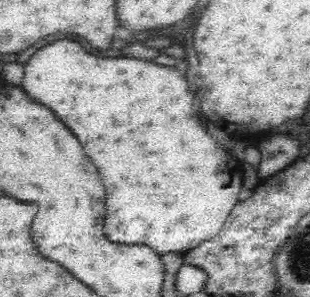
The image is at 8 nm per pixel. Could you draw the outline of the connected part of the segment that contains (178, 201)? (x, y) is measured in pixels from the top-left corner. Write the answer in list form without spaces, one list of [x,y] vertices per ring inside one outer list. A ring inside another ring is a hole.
[[[59,39],[55,43],[49,43],[47,47],[39,49],[31,59],[24,63],[25,77],[23,77],[23,91],[27,93],[27,97],[43,107],[49,107],[49,111],[53,111],[53,115],[67,125],[67,129],[79,139],[79,143],[83,145],[87,157],[93,161],[93,165],[97,167],[97,171],[101,171],[99,175],[103,177],[105,183],[105,191],[107,191],[107,215],[105,215],[105,231],[109,241],[116,244],[123,244],[127,247],[135,247],[136,245],[145,244],[154,249],[159,255],[165,253],[182,254],[186,250],[193,249],[208,239],[215,237],[225,226],[228,215],[236,206],[237,195],[241,191],[241,165],[235,165],[235,159],[205,131],[205,127],[197,121],[195,111],[193,111],[193,93],[187,89],[185,77],[181,71],[177,71],[175,67],[163,67],[157,63],[149,63],[149,61],[139,61],[139,59],[129,59],[129,57],[115,57],[115,59],[105,59],[105,57],[95,57],[85,53],[79,43],[67,41],[67,39]]]

